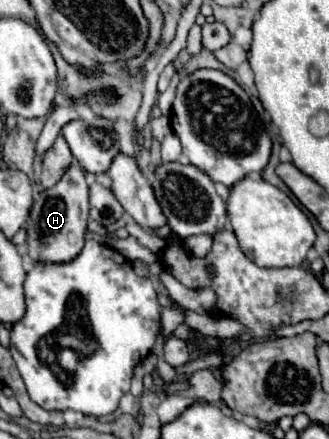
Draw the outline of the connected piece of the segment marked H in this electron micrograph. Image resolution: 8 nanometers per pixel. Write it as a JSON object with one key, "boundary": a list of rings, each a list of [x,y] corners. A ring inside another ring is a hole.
{"boundary":[[[74,160],[62,180],[48,190],[38,194],[38,202],[30,212],[30,220],[26,224],[28,230],[28,250],[34,262],[68,262],[72,260],[84,246],[88,222],[88,184],[84,168]]]}

